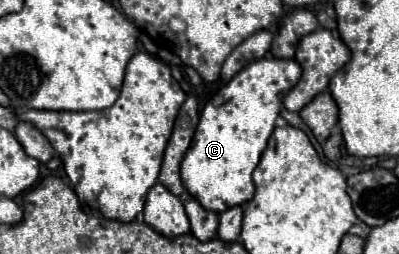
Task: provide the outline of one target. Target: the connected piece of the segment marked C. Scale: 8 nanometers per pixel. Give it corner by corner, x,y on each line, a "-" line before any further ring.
261,58
245,66
219,90
223,98
221,104
209,102
203,108
193,142
181,162
181,180
187,192
199,200
205,210
221,214
253,198
255,186
251,174
267,148
285,92
289,92
299,78
301,66
295,60

